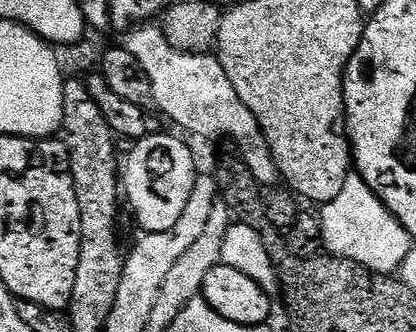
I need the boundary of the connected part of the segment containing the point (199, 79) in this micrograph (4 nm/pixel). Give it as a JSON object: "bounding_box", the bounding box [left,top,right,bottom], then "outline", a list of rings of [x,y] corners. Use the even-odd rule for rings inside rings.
{"bounding_box":[124,22,279,186],"outline":[[[146,22],[134,26],[125,33],[124,47],[148,74],[152,82],[152,94],[157,111],[167,116],[174,124],[179,124],[194,136],[230,136],[235,144],[237,155],[252,170],[259,186],[274,186],[279,183],[278,167],[270,157],[270,147],[248,106],[240,102],[240,94],[228,82],[224,66],[214,54],[192,54],[176,50],[168,42],[161,27]],[[127,35],[127,36],[126,36]],[[162,112],[163,113],[162,113]]]}

